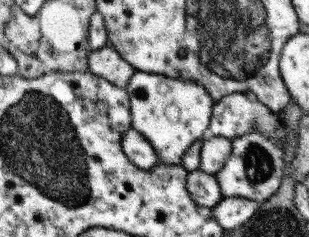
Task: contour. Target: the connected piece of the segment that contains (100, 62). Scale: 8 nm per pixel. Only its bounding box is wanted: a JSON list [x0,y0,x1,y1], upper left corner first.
[89,47,137,88]

